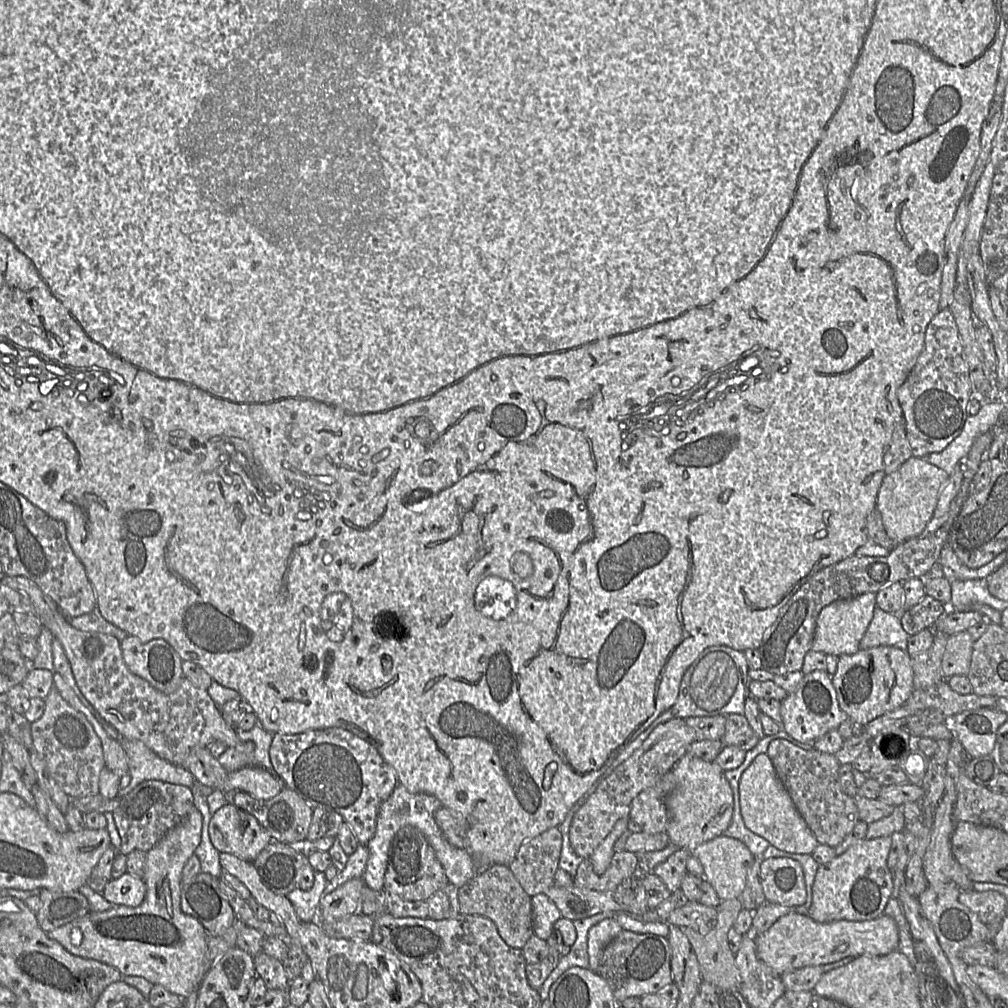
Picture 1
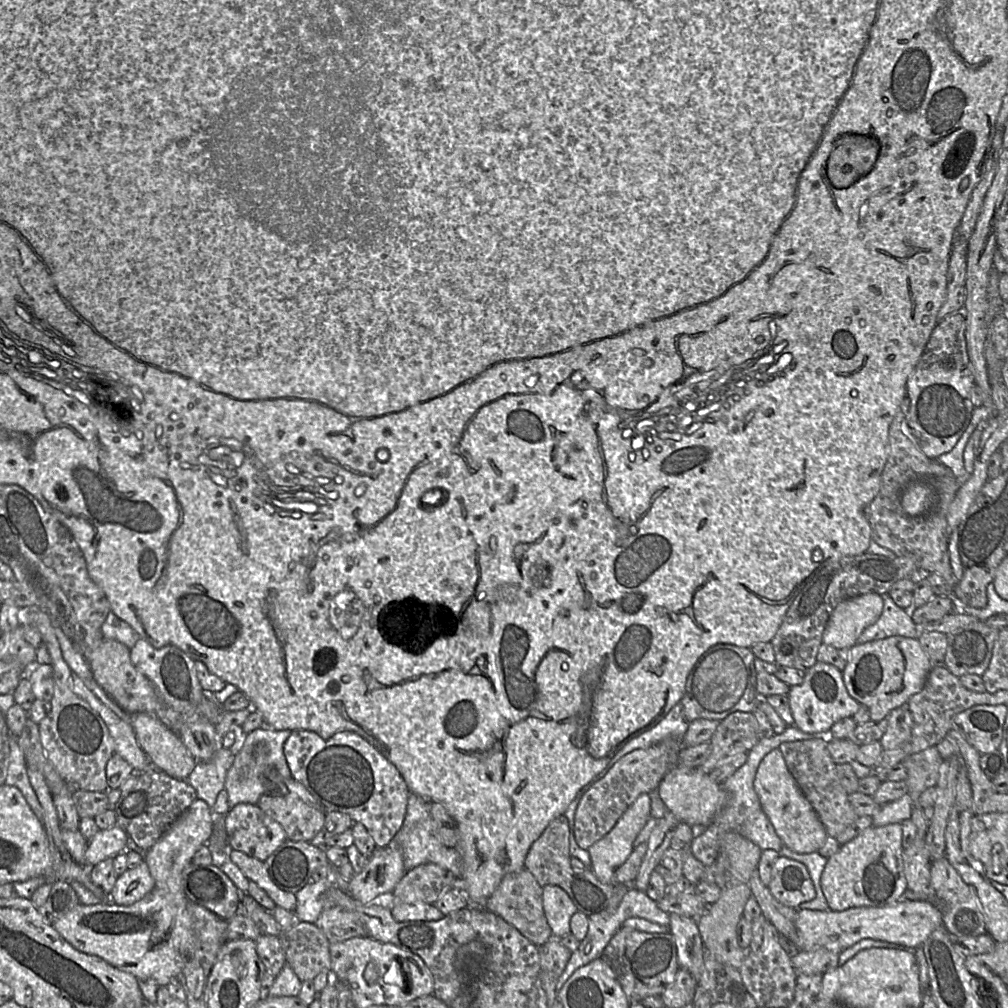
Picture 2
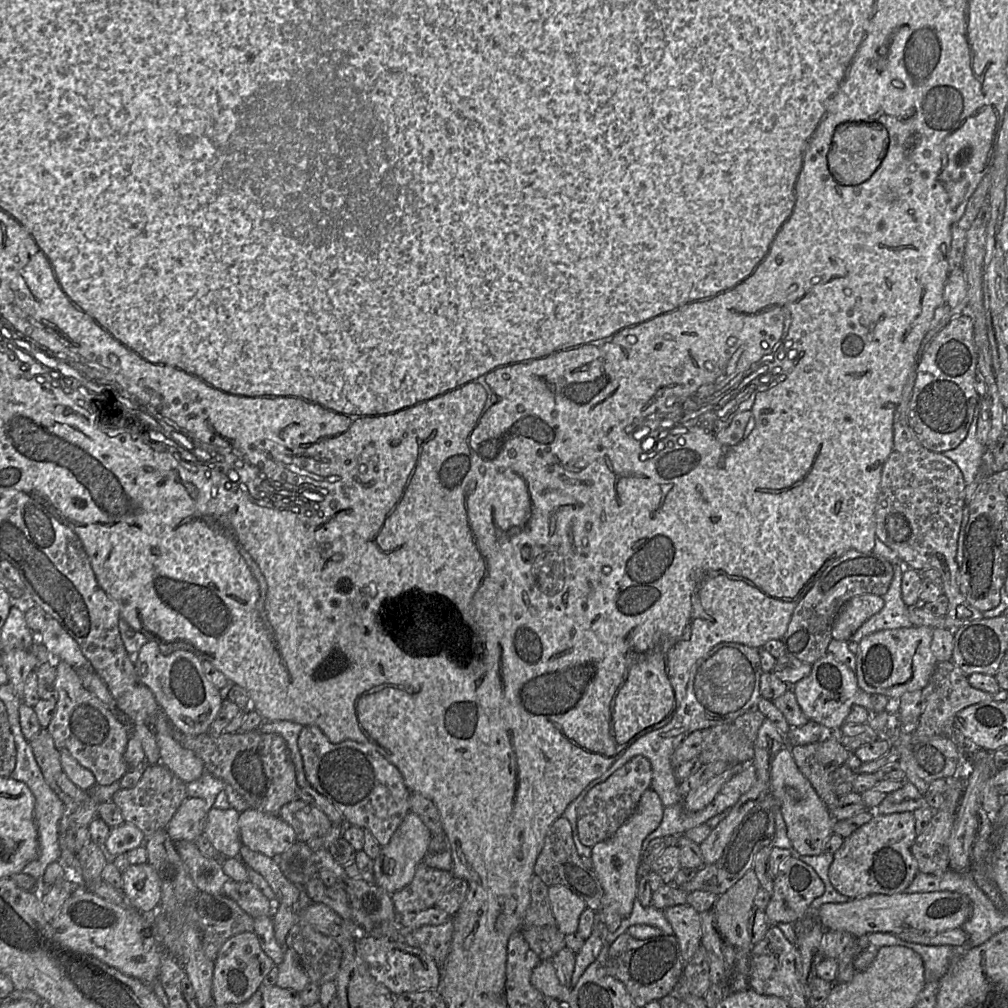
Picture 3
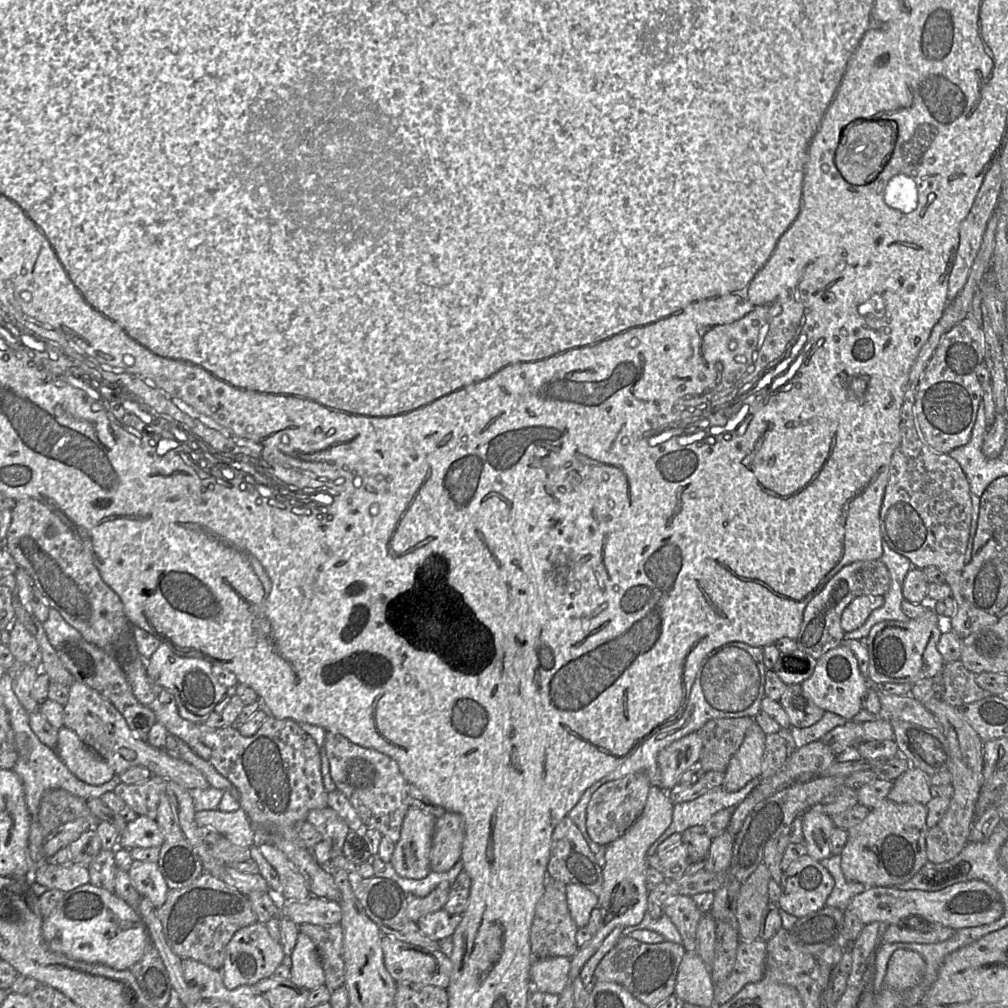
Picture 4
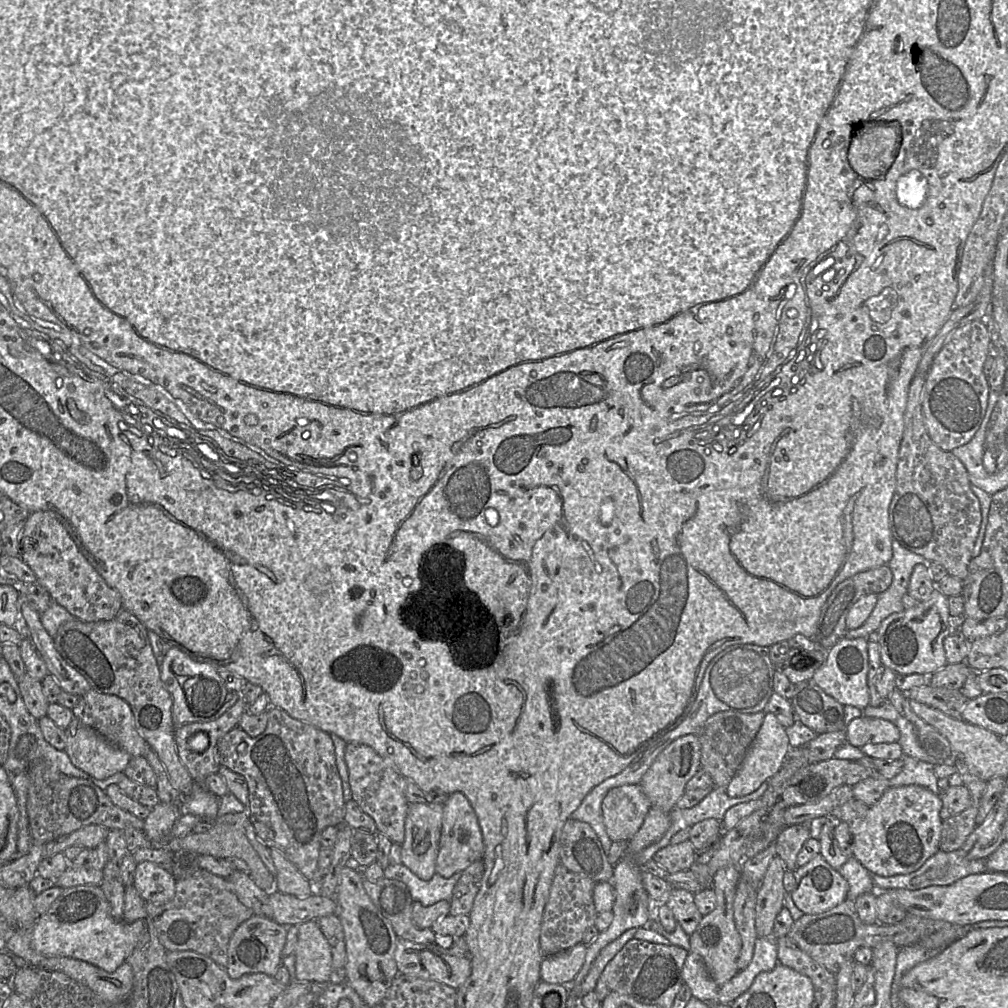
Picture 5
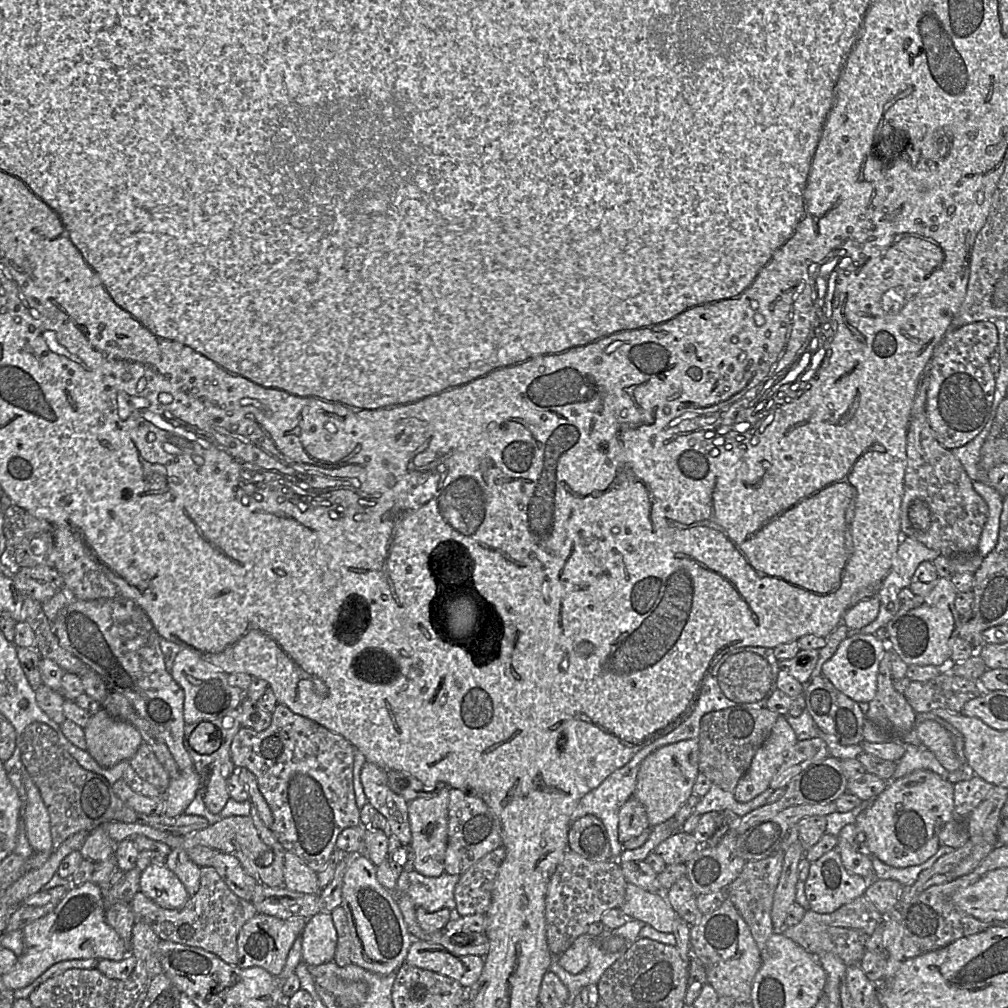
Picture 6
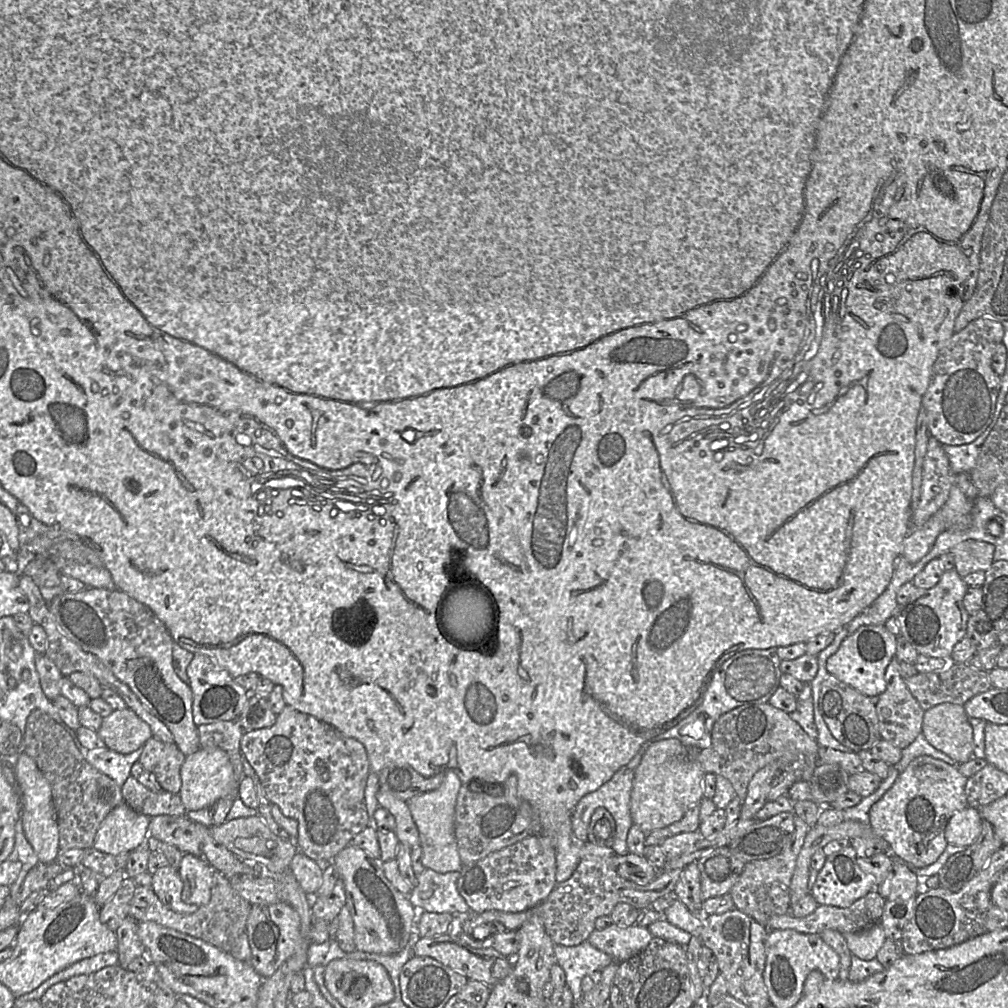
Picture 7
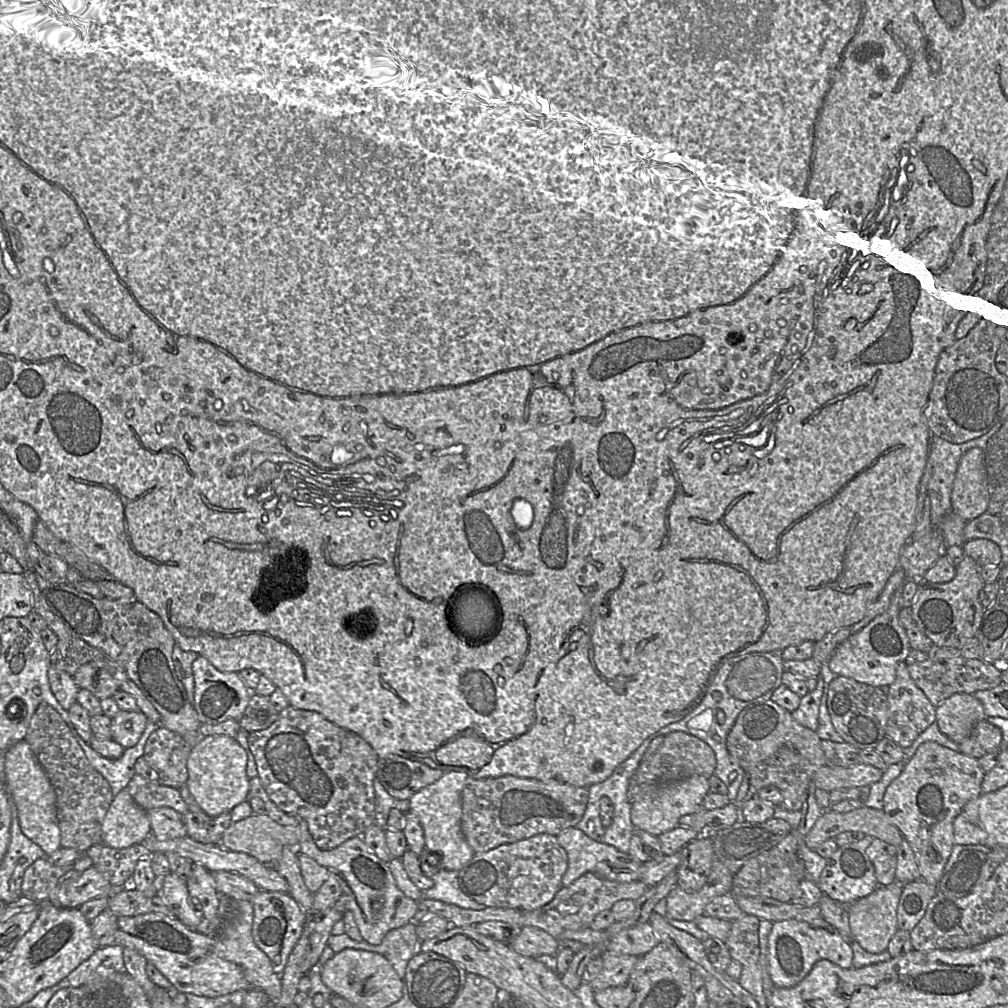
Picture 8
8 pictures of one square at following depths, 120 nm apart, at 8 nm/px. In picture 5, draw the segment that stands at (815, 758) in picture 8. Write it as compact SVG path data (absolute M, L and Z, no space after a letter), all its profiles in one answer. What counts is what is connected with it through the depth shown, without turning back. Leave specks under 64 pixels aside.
M718 712L707 719L698 733L701 744L700 767L713 779L715 787L726 792L727 787L741 766L749 747L760 730L765 712Z

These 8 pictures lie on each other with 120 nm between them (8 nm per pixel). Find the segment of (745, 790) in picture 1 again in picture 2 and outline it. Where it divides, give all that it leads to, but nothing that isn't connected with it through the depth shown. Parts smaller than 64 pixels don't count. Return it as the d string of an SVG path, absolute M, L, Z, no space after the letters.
M778 748L761 760L754 779L754 789L762 810L785 847L800 854L819 850L828 836L825 827L789 772Z

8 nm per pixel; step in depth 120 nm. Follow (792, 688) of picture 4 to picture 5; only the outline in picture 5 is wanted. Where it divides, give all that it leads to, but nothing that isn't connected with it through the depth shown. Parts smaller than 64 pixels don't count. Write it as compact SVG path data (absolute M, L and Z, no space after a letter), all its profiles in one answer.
M812 679L796 684L796 692L790 700L796 721L801 721L815 733L844 731L847 724L844 720L844 706L826 694Z

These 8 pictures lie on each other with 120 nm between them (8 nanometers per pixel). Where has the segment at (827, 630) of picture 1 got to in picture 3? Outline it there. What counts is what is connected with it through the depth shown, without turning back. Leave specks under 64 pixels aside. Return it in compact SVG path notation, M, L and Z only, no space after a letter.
M874 594L856 596L839 610L833 627L832 638L849 641L855 632L884 607L883 597Z

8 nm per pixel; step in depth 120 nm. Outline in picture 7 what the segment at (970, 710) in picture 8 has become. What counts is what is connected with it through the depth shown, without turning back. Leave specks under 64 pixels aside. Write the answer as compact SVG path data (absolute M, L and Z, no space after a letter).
M943 703L925 711L921 733L957 763L973 757L973 729L962 705Z

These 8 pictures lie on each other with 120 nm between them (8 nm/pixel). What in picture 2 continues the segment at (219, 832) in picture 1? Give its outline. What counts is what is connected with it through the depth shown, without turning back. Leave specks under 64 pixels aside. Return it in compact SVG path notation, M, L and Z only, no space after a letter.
M239 803L235 805L224 815L224 823L229 848L263 862L288 840L283 827L266 815L257 804Z

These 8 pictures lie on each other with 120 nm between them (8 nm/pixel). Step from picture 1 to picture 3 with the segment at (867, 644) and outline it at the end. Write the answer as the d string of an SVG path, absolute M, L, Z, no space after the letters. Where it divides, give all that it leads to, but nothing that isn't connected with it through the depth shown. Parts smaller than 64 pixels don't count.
M885 554L883 557L891 562L894 568L889 590L882 596L884 607L855 632L850 639L853 642L859 643L864 637L881 630L913 627L909 618L908 607L904 603L901 593L905 564L899 556L898 559L893 558L890 554Z

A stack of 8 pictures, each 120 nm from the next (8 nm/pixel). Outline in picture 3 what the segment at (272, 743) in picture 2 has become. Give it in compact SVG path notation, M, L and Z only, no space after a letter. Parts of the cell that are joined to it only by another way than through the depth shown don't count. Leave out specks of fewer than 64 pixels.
M264 721L258 731L278 734L286 741L290 758L295 767L296 780L299 788L311 786L306 779L302 757L298 748L298 737L304 726L291 721Z

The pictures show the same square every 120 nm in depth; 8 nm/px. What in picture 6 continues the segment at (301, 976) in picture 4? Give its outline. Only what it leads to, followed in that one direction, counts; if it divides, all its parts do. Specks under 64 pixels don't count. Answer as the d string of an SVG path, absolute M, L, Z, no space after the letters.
M330 913L309 918L301 933L302 962L307 966L324 964L334 959L337 931Z

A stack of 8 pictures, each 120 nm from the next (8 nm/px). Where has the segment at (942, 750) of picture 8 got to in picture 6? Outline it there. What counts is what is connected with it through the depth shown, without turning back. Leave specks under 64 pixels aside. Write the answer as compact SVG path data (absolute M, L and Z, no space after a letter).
M916 770L887 784L872 804L856 817L855 825L863 831L871 856L893 867L919 865L933 856L939 846L942 827L954 819L954 785L929 770Z

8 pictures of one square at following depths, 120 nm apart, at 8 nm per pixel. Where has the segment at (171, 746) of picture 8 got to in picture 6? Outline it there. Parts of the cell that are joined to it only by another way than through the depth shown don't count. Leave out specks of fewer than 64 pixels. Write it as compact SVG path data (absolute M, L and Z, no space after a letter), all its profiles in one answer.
M143 742L129 762L140 778L156 787L161 794L167 792L171 777L149 744Z

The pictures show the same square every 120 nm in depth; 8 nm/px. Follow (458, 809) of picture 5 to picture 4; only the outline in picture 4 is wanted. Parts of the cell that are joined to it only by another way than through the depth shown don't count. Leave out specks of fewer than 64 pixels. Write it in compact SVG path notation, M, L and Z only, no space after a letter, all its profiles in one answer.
M448 812L436 819L430 851L430 870L446 872L461 861L465 823L458 813Z

